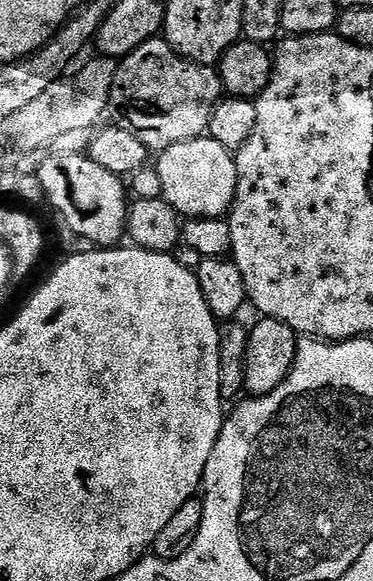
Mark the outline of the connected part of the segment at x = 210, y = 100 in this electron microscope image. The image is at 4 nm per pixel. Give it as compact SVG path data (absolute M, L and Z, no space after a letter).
M160 36L146 40L138 48L134 48L134 52L119 59L118 63L106 113L111 125L126 128L126 132L134 132L134 136L138 136L138 140L142 140L142 144L146 144L152 152L165 150L182 140L199 138L207 131L212 109L225 93L216 66L203 66L186 60L182 55L175 54L170 43Z

